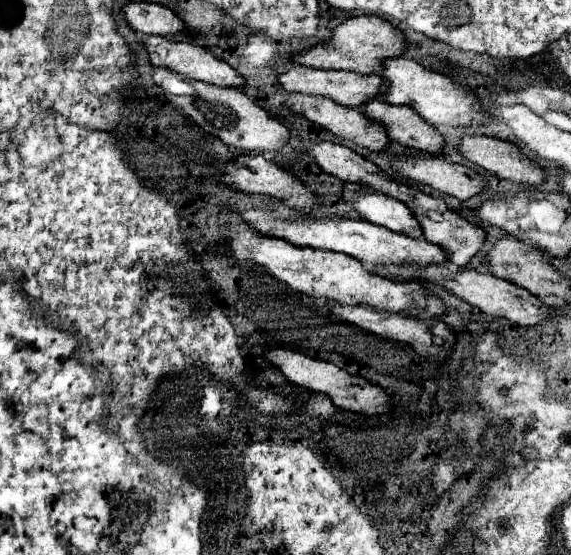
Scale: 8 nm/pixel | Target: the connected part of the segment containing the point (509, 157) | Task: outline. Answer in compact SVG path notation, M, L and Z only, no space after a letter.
M464 137L462 155L498 179L510 179L524 185L540 185L546 179L546 171L530 157L526 157L514 143L496 137Z

